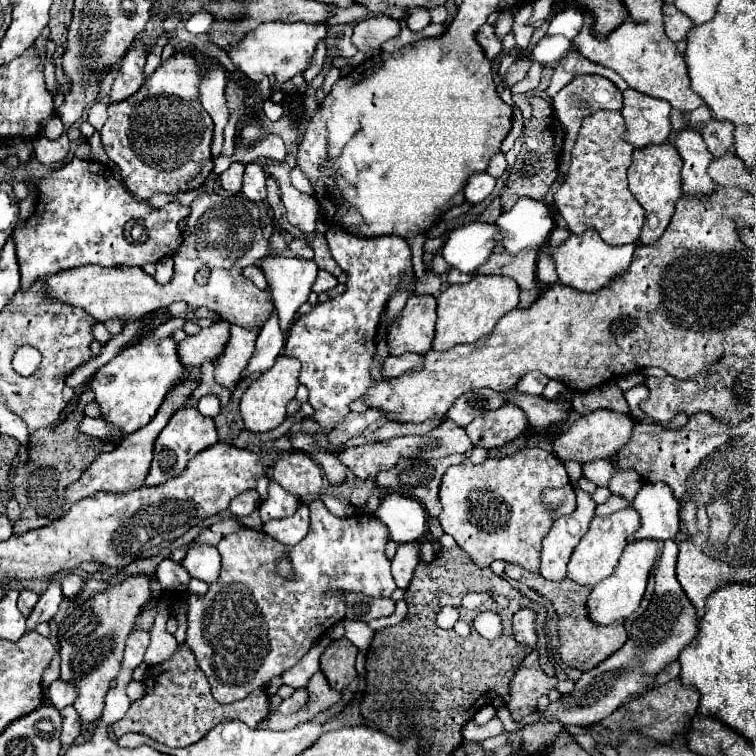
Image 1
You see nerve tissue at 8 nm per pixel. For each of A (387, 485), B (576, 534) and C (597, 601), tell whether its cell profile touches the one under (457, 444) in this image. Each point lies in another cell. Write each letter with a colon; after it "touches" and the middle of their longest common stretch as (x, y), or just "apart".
A: touches (416, 458)
B: apart
C: apart

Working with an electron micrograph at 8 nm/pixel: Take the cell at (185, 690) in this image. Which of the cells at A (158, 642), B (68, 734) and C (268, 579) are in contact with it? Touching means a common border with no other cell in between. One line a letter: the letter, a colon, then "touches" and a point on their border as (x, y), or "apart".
A: touches (166, 660)
B: apart
C: touches (209, 683)

